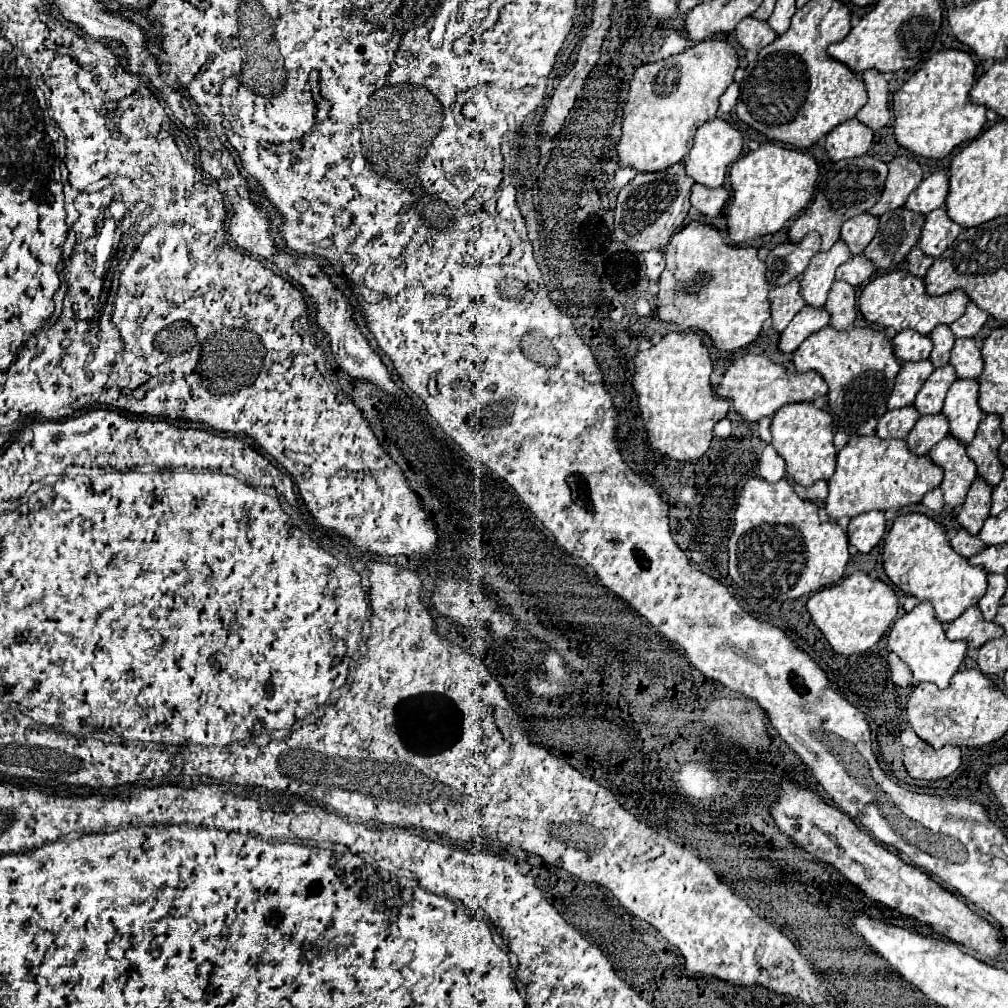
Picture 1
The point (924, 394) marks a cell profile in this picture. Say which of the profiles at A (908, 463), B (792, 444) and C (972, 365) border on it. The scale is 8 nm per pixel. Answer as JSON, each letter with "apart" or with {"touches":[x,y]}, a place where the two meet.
{"A":"apart","B":"apart","C":{"touches":[952,369]}}

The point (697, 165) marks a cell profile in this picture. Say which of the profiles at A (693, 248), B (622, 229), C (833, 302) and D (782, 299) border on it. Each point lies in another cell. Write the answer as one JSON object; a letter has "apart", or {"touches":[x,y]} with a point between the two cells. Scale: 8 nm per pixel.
{"A":"apart","B":{"touches":[686,173]},"C":"apart","D":"apart"}

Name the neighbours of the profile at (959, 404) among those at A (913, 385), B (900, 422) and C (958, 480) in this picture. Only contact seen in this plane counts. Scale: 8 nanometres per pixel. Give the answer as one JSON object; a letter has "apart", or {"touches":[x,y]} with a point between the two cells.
{"A":"apart","B":"apart","C":{"touches":[957,440]}}

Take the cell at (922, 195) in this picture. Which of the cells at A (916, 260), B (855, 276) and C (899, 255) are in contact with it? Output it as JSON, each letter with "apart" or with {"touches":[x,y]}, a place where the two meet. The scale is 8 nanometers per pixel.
{"A":"apart","B":"apart","C":{"touches":[912,211]}}

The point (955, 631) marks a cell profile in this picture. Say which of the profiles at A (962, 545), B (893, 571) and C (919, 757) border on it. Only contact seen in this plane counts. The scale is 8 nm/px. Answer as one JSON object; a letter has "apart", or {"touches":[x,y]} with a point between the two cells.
{"A":"apart","B":{"touches":[960,614]},"C":"apart"}

